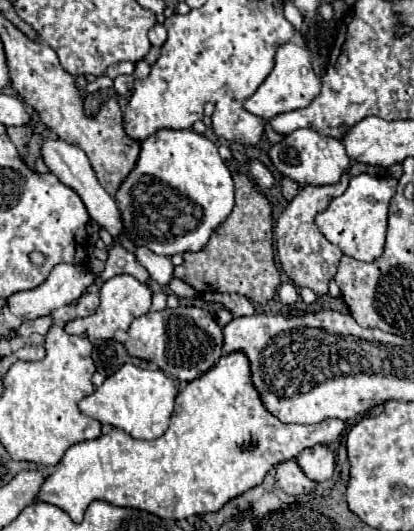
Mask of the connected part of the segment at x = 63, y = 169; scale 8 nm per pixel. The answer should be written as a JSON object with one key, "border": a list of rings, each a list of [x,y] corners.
{"border":[[[45,138],[45,140],[43,140],[43,146],[41,146],[41,156],[43,156],[43,162],[47,164],[47,168],[49,168],[59,180],[61,180],[65,186],[73,188],[73,190],[79,194],[79,198],[83,200],[83,204],[85,204],[89,216],[91,216],[101,228],[109,230],[113,238],[121,238],[121,216],[117,214],[117,204],[113,202],[113,196],[109,196],[109,194],[105,192],[105,188],[99,184],[99,180],[97,180],[97,176],[95,176],[91,164],[89,164],[87,154],[85,154],[81,148],[77,148],[77,146],[73,146],[73,144],[67,144],[67,142],[59,140],[59,138]]]}

